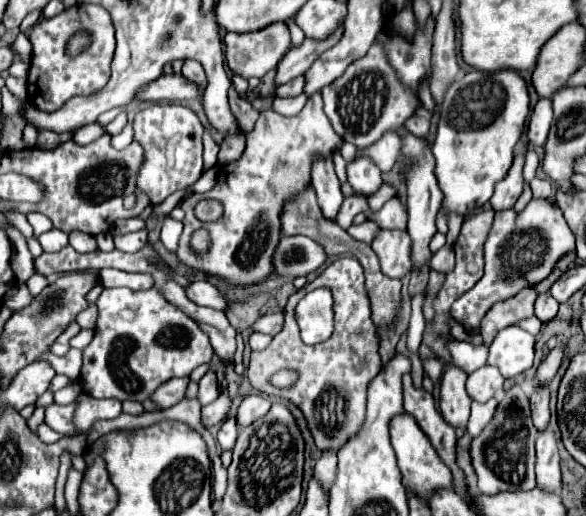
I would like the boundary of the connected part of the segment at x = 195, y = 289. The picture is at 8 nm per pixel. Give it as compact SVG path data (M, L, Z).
M201 280L201 282L193 282L187 292L189 300L193 300L195 304L199 306L207 306L207 308L213 308L213 310L221 310L225 312L227 308L227 298L219 292L217 286L213 286L211 282L207 280Z

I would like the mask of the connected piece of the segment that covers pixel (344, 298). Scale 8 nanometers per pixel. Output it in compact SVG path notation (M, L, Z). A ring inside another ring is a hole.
M337 258L333 260L313 282L305 284L301 290L297 290L287 306L285 306L285 324L283 330L273 338L273 342L263 350L263 352L253 352L251 354L251 364L247 368L247 378L251 382L251 386L267 396L277 396L283 400L289 400L291 404L295 404L305 420L307 420L307 428L313 436L315 446L323 452L323 450L333 450L339 452L353 436L357 436L357 432L363 428L365 422L365 406L367 406L367 386L369 382L377 376L377 372L381 370L381 356L379 356L379 332L375 322L371 320L371 300L369 294L365 290L365 280L363 280L363 268L355 258ZM315 288L329 288L333 292L333 310L335 310L335 332L327 342L321 342L317 346L307 346L303 344L301 336L299 336L299 326L297 326L297 318L295 318L295 306L297 302L307 294L313 292ZM283 368L293 368L299 372L299 380L293 388L289 390L279 390L273 388L269 384L269 376L275 374L277 370Z

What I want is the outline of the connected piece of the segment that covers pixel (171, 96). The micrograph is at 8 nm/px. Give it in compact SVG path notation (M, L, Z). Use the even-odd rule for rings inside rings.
M183 74L159 76L153 84L147 84L141 92L137 92L139 102L183 102L201 98L203 90L195 82L187 80Z

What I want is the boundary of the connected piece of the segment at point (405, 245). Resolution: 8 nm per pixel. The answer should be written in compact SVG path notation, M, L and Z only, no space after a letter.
M379 230L371 244L375 254L381 260L381 270L391 278L401 278L405 272L411 272L409 234L403 230Z

